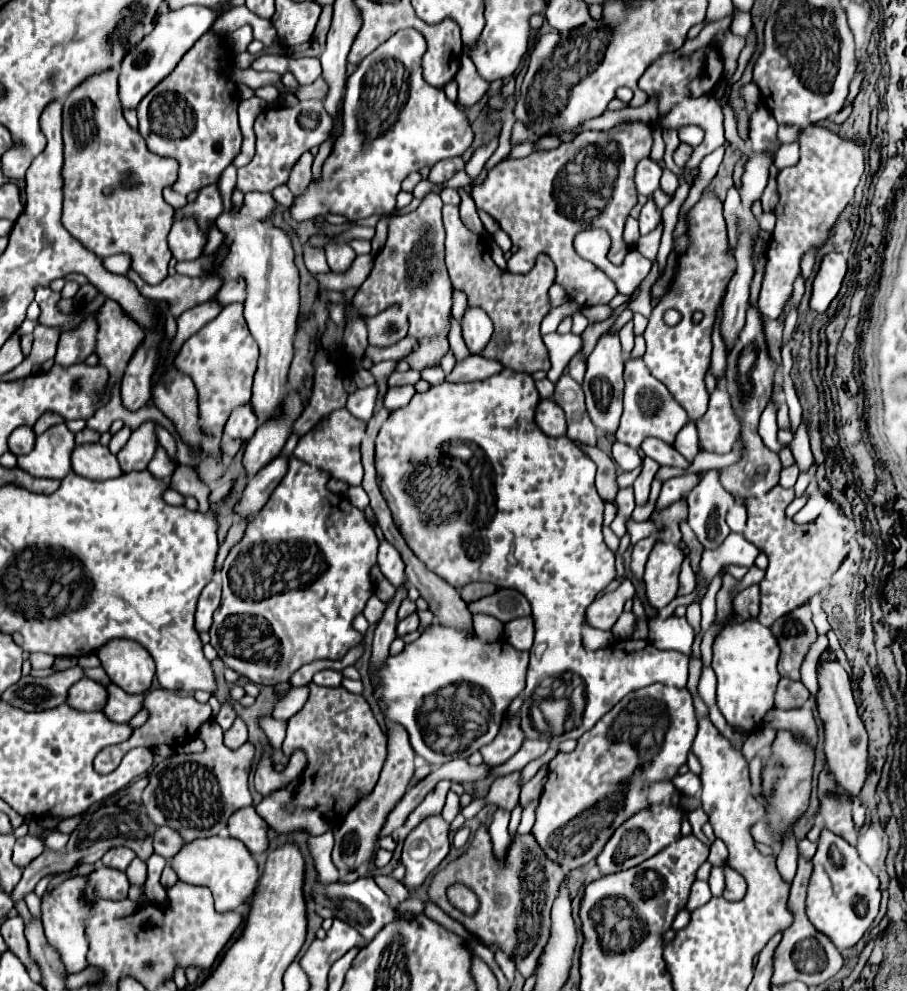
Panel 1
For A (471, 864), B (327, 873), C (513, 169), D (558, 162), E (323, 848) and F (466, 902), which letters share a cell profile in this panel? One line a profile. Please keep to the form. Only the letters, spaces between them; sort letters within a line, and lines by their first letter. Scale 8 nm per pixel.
A
B E
C D
F

